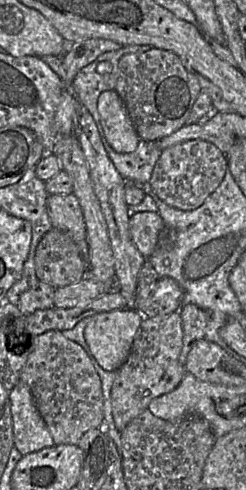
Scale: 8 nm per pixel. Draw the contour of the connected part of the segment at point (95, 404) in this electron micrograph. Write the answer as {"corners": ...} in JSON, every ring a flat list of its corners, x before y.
{"corners":[[50,330,34,339,32,351,20,374,20,382,30,388,55,444,78,445,86,431,99,428,104,420,100,376,84,348,67,339,61,331]]}

